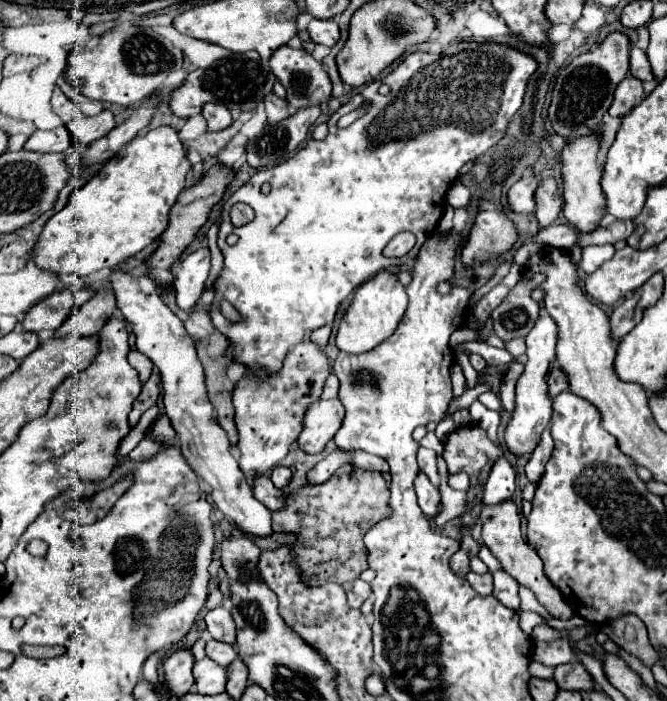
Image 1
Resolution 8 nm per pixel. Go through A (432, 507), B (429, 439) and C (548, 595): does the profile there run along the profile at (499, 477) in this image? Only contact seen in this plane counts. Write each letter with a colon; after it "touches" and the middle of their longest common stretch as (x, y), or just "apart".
A: apart
B: apart
C: touches (496, 504)

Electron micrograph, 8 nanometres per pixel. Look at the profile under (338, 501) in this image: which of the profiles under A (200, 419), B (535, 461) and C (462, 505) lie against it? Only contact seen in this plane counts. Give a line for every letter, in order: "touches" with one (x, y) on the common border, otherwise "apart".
A: touches (271, 522)
B: apart
C: apart

